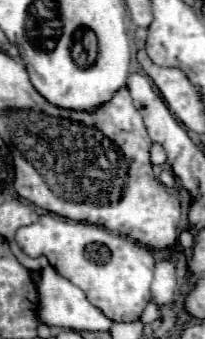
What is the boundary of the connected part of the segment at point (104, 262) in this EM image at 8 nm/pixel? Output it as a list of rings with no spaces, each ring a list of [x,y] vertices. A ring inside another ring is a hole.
[[[52,213],[42,215],[34,225],[20,227],[16,243],[28,257],[44,255],[50,265],[80,287],[94,307],[98,307],[112,321],[136,321],[150,301],[150,283],[154,271],[154,257],[148,247],[106,233],[104,227],[78,223]]]

